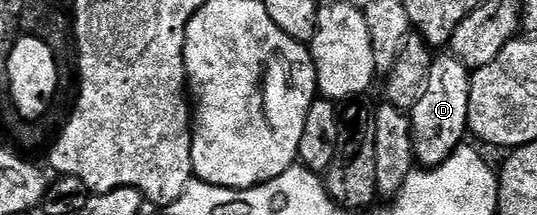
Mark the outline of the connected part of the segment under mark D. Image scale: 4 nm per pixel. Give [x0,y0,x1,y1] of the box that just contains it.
[411,54,472,169]

